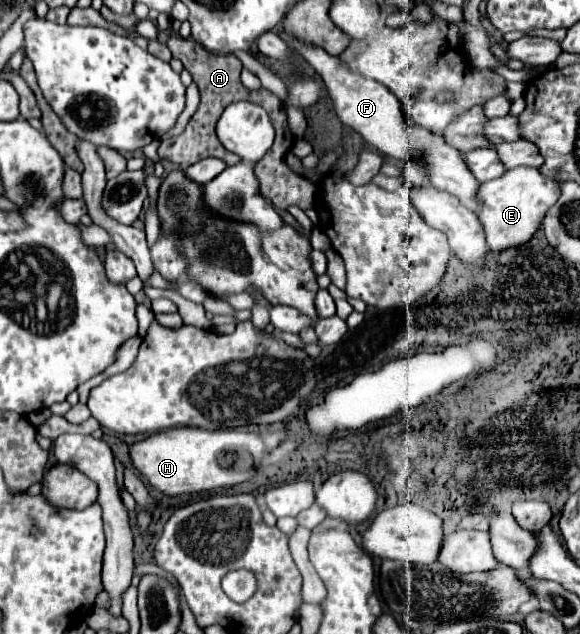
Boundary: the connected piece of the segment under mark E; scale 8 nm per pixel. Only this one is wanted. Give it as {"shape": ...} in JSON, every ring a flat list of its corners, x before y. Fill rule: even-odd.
{"shape":[[516,167,506,171,502,177,482,183,478,191,480,213,478,219,484,225,486,241,492,253,504,249,520,247,528,243,536,231,542,227,544,213,560,197,560,179,552,175,542,175,536,167]]}

